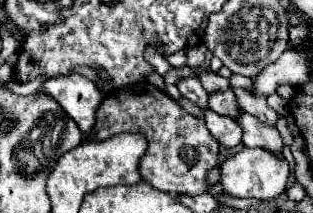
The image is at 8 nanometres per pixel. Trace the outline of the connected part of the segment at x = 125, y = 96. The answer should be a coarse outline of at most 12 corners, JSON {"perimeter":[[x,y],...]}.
{"perimeter":[[148,82],[104,96],[84,140],[138,132],[144,182],[206,190],[220,144]]}

